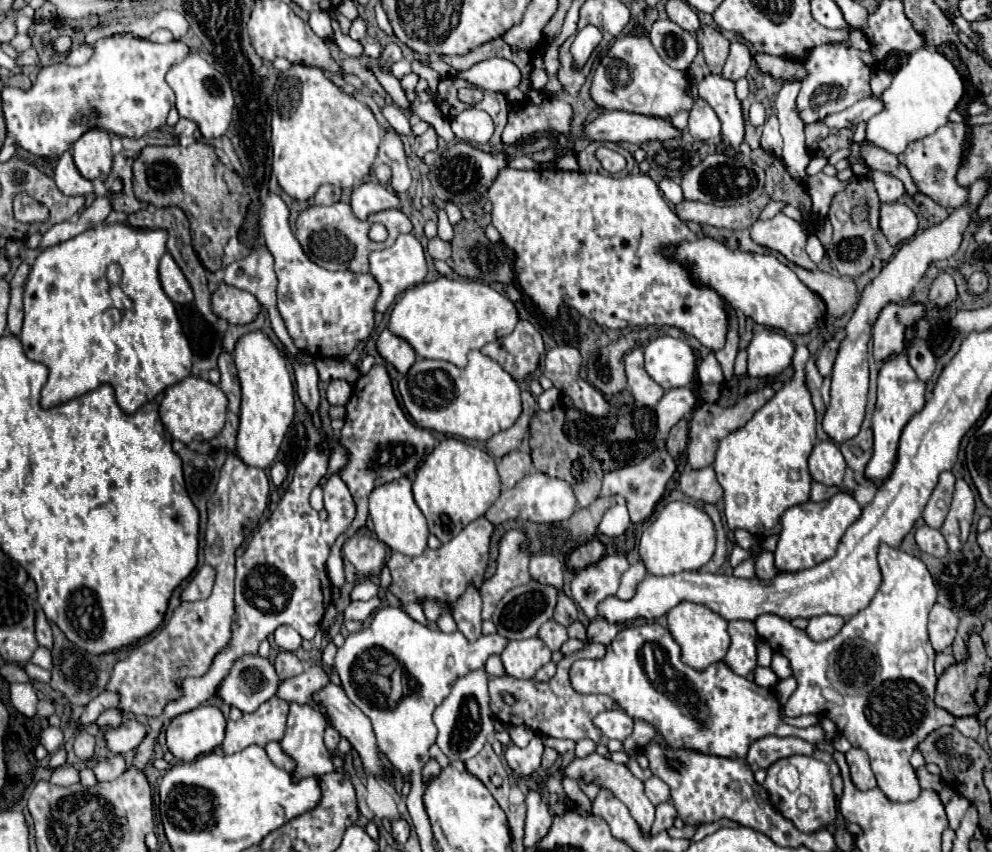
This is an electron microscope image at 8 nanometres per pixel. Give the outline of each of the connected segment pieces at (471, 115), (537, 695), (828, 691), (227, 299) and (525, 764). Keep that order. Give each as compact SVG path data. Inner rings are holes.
M469 107L463 113L459 113L455 119L451 119L451 129L457 139L483 145L489 143L493 135L493 119L477 107Z
M587 643L585 649L563 657L561 663L557 665L557 675L547 683L539 683L535 679L513 679L509 675L489 677L489 697L491 697L489 709L495 715L495 719L509 723L509 725L525 723L539 735L553 735L553 737L563 737L563 739L573 739L573 741L587 737L587 739L599 741L601 731L593 725L593 717L601 711L611 709L613 699L607 695L581 695L581 693L573 691L573 687L569 683L569 667L577 659L601 659L603 655L605 655L603 645ZM503 693L511 693L517 699L517 703L505 705L501 699Z
M889 545L879 547L879 567L883 573L883 583L871 601L871 605L851 623L851 635L857 635L855 629L863 629L863 639L873 643L881 657L881 685L877 679L871 689L859 695L841 695L827 679L827 657L833 651L835 641L813 643L805 631L791 625L791 621L781 619L779 615L765 613L755 619L759 637L767 639L773 651L785 655L791 661L793 677L797 679L797 689L785 705L789 717L799 717L807 713L824 713L837 725L837 731L849 739L853 747L867 751L871 769L877 777L879 789L891 801L913 801L919 797L919 781L915 769L909 763L909 757L917 745L935 729L951 725L955 717L937 707L933 701L935 695L935 651L927 637L927 615L937 601L935 583L923 565L921 559L907 555L901 549Z
M219 283L217 291L211 297L211 309L217 317L223 317L233 325L243 325L257 317L261 305L251 293L227 283Z
M533 737L531 743L523 749L517 745L509 745L505 751L507 765L513 769L515 775L521 775L521 777L531 777L539 769L541 755L543 755L543 745L539 737Z

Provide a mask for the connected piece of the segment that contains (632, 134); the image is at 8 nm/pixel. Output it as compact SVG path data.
M603 111L597 119L583 125L583 135L587 141L629 141L629 143L647 143L647 141L671 141L681 135L667 119L645 117L627 111Z

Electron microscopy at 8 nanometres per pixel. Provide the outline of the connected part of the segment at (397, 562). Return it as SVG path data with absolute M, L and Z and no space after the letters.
M481 517L473 523L469 523L457 537L453 537L449 543L441 545L439 549L425 549L417 557L407 557L403 553L393 551L391 559L387 561L387 567L391 571L391 595L395 595L399 601L413 601L423 603L427 599L443 601L447 605L455 603L467 589L467 583L473 579L483 579L487 557L489 557L489 537L491 537L493 525Z

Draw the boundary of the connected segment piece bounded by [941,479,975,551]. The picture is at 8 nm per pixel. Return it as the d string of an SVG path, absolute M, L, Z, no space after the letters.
M957 479L953 503L951 503L949 515L941 527L941 533L943 533L951 551L959 551L963 547L965 533L967 533L967 527L971 525L973 513L975 513L973 491L963 479Z

